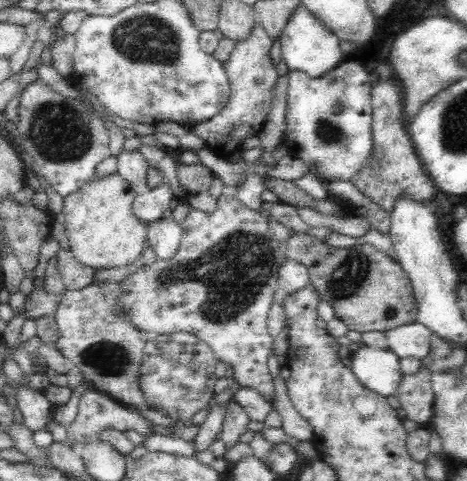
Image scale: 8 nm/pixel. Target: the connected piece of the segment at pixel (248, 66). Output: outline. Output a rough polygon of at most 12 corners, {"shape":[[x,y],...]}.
{"shape":[[255,20],[223,62],[231,88],[212,120],[190,127],[222,158],[256,133],[279,77]]}

